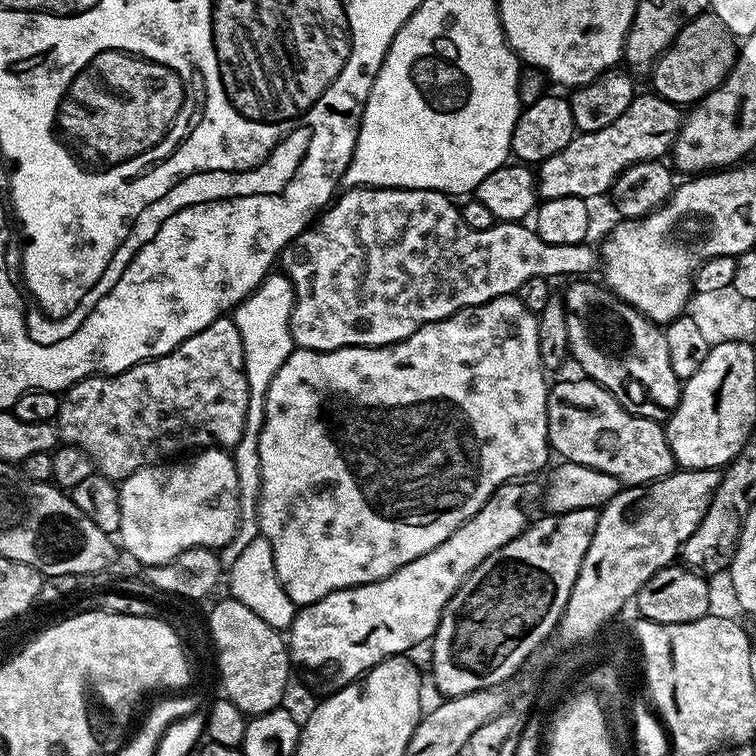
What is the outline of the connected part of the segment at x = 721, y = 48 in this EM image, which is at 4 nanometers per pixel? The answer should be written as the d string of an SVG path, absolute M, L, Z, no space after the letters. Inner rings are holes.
M711 14L695 16L677 34L663 56L653 63L650 69L651 91L677 106L695 105L703 101L705 96L711 94L727 78L737 55L738 48L733 37L728 35L728 31L722 26L722 22L718 22L716 16Z

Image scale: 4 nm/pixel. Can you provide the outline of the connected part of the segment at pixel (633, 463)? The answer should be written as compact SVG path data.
M560 380L548 390L548 442L553 453L556 452L565 461L578 463L580 466L592 467L594 470L613 475L624 486L653 484L672 475L677 462L668 445L668 433L665 425L659 420L645 416L636 416L626 410L600 384L593 380Z

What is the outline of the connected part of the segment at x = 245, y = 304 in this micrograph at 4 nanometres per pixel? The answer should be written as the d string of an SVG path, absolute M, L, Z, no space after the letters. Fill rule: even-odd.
M269 274L259 286L234 309L234 319L244 347L244 369L248 383L248 409L244 433L234 449L237 461L260 459L260 431L264 428L264 407L270 390L270 382L274 382L274 374L282 370L282 362L294 351L292 335L288 327L292 317L292 307L296 295L292 289L292 281L287 275Z

